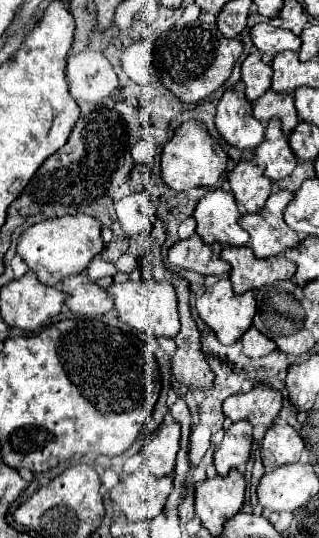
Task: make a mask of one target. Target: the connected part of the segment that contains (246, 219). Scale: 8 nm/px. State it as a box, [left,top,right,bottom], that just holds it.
[239,191,299,259]

